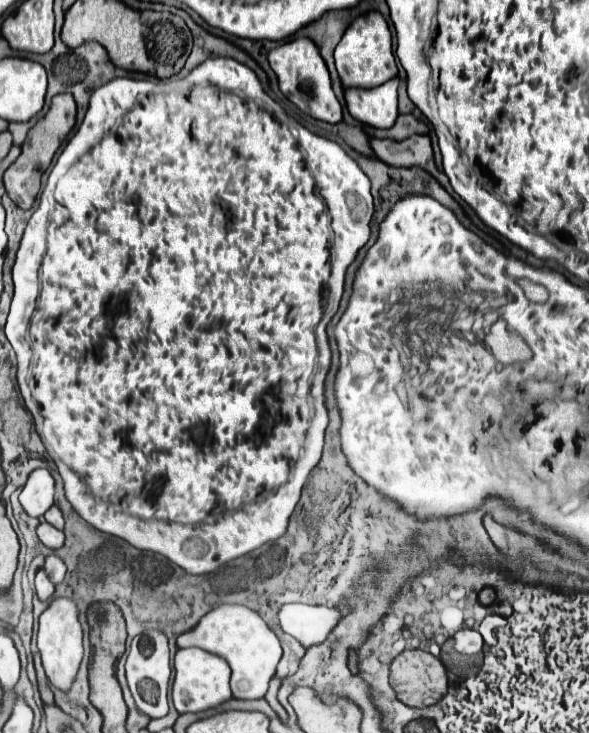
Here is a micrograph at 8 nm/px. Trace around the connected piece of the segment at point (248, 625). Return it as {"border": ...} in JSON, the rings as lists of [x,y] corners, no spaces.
{"border":[[[222,604],[212,608],[194,630],[178,636],[178,648],[198,646],[202,650],[214,652],[222,656],[232,668],[232,692],[234,698],[264,698],[272,676],[276,674],[276,666],[282,658],[282,646],[270,626],[262,620],[262,616],[246,606],[238,604]]]}

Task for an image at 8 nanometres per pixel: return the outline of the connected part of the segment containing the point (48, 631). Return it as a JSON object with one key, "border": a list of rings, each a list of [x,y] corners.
{"border":[[[54,598],[46,612],[40,616],[38,628],[38,650],[42,654],[42,666],[52,686],[68,692],[76,680],[84,648],[82,648],[82,626],[78,622],[78,608],[70,598]]]}

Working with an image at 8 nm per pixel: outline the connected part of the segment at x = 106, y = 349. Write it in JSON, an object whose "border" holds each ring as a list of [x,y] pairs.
{"border":[[[210,58],[184,77],[180,71],[177,76],[169,78],[169,82],[127,76],[102,84],[92,92],[90,110],[86,112],[82,126],[68,140],[49,174],[39,197],[38,209],[24,230],[16,264],[12,268],[14,300],[6,322],[6,338],[18,356],[16,380],[24,404],[34,416],[36,432],[40,436],[44,434],[42,442],[52,460],[56,460],[60,476],[64,478],[68,502],[94,528],[118,536],[138,550],[162,554],[188,574],[216,572],[222,564],[240,558],[266,542],[274,542],[286,532],[288,518],[300,498],[310,470],[320,460],[325,442],[328,426],[325,379],[332,358],[326,328],[339,308],[346,268],[370,236],[368,224],[374,214],[374,204],[370,196],[370,180],[364,176],[362,168],[346,152],[334,154],[336,142],[312,134],[296,119],[282,112],[284,108],[279,105],[264,92],[252,70],[232,58]]]}

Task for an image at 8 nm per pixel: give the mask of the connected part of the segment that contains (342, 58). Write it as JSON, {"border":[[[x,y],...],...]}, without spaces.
{"border":[[[378,10],[358,16],[346,28],[342,40],[338,42],[334,50],[334,60],[344,88],[372,88],[394,78],[398,74],[398,68],[392,52],[392,32],[384,16]]]}

